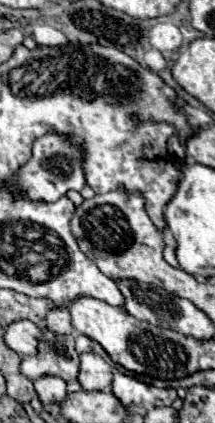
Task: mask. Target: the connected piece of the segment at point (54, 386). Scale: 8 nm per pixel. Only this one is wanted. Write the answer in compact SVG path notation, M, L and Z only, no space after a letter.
M44 375L44 377L36 379L34 381L34 389L36 389L36 393L38 393L38 397L40 397L40 401L44 405L46 403L54 403L54 401L62 403L66 399L66 395L68 395L64 379L54 377L54 375Z

